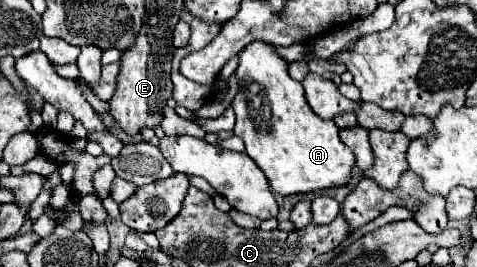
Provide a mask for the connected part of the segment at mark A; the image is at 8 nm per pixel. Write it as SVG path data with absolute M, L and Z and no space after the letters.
M263 40L247 44L237 58L239 92L231 102L237 116L233 132L245 142L251 160L265 172L271 190L287 196L347 184L355 156L339 140L337 124L325 122L311 112L303 84L287 72L289 62L277 54L275 46Z

